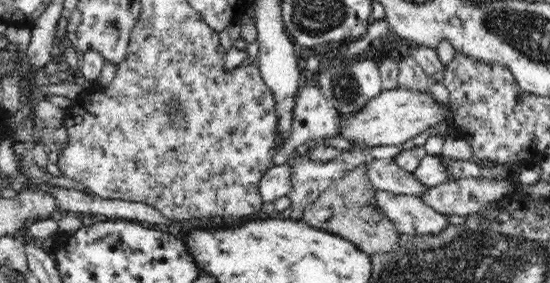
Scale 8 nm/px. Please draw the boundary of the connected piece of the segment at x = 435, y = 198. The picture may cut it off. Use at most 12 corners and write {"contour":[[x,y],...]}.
{"contour":[[503,178],[448,180],[418,197],[440,214],[468,216],[512,193]]}

